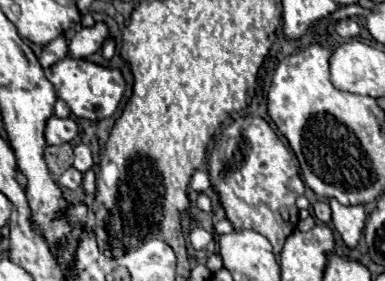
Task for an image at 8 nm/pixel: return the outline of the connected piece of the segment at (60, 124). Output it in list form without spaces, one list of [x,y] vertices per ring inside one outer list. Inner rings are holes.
[[[52,115],[46,123],[46,143],[48,145],[60,145],[60,143],[68,143],[78,135],[78,125],[74,123],[74,119],[60,119],[56,115]]]

